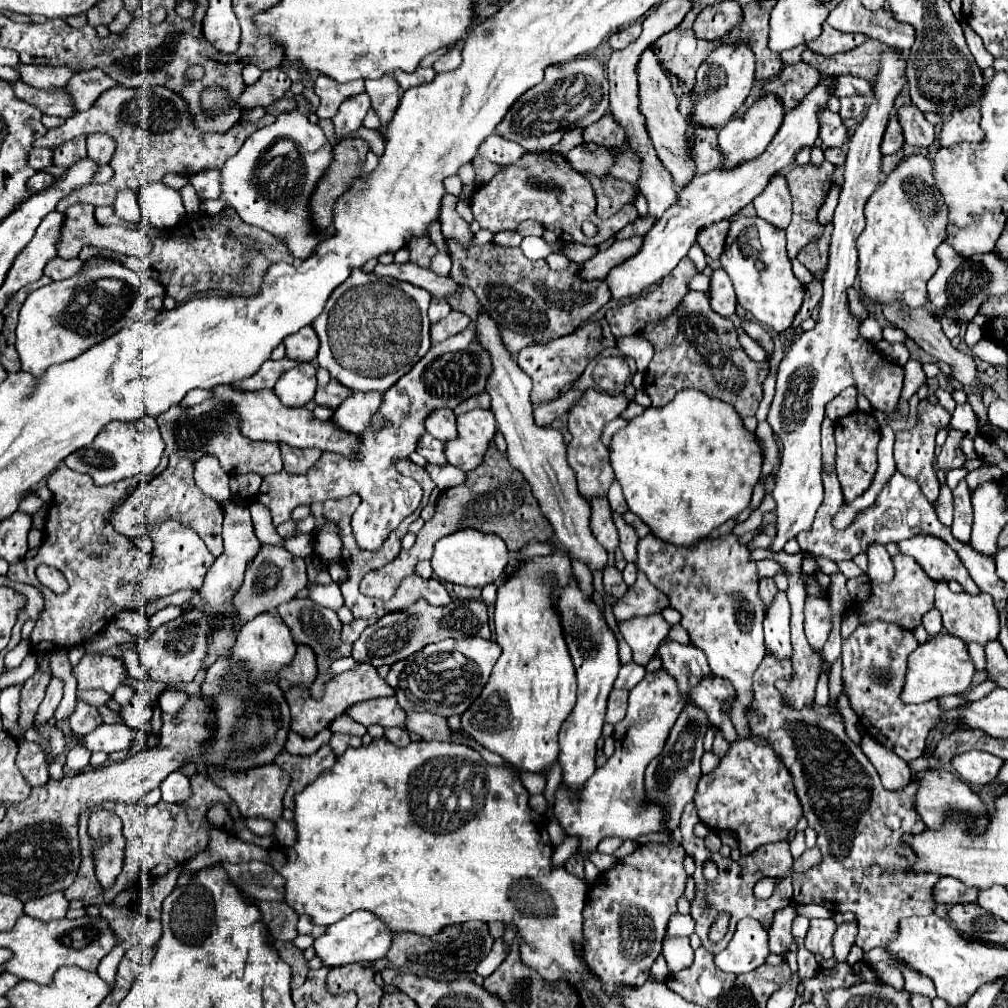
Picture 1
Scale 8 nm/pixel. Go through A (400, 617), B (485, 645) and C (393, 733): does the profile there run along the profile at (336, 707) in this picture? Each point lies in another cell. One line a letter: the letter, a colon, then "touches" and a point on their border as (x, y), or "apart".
A: touches (369, 663)
B: touches (390, 686)
C: apart

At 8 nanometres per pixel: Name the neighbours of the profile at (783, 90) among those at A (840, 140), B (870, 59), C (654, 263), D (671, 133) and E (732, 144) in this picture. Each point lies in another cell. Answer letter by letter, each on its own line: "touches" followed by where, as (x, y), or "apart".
A: apart
B: touches (813, 66)
C: touches (805, 94)
D: apart
E: touches (777, 96)

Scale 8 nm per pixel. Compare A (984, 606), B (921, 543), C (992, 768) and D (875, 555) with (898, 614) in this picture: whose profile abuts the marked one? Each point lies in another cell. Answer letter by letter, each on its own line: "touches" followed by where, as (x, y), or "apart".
A: touches (934, 594)
B: touches (920, 566)
C: apart
D: touches (894, 573)

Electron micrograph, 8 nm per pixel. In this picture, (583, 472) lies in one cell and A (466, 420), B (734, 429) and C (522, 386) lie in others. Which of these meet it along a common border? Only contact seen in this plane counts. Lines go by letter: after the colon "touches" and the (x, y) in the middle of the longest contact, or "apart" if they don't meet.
A: apart
B: touches (610, 461)
C: touches (575, 477)

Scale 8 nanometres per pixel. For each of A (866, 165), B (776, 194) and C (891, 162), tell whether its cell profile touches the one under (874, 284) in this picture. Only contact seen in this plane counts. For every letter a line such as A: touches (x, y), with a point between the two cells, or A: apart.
A: touches (864, 227)
B: apart
C: touches (895, 168)

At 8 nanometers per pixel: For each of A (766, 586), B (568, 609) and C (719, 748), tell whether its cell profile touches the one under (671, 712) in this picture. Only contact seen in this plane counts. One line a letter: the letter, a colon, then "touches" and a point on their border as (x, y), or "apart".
A: apart
B: touches (581, 788)
C: apart

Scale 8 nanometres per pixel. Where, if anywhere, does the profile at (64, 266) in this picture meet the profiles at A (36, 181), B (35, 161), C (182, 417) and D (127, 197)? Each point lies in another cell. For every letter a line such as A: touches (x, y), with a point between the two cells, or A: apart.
A: apart
B: apart
C: apart
D: apart

